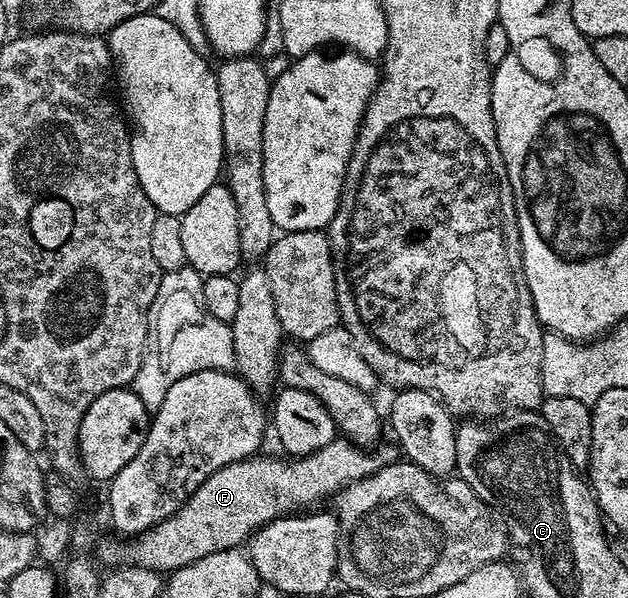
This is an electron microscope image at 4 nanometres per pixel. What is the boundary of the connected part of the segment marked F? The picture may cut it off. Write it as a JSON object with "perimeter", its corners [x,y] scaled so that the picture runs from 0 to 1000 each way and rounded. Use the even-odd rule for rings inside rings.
{"perimeter":[[[535,734],[489,764],[452,768],[449,763],[408,761],[365,774],[333,794],[333,801],[326,801],[326,808],[320,808],[320,814],[314,814],[314,821],[307,821],[303,834],[280,858],[269,861],[269,868],[204,903],[209,905],[204,911],[159,903],[156,943],[169,948],[217,945],[255,962],[271,962],[314,935],[326,935],[326,928],[382,916],[430,871],[475,860],[500,846],[495,844],[500,838],[532,833],[556,808],[594,794],[608,778],[624,778],[632,769],[631,746],[610,742],[599,742],[592,754],[551,734]]]}

